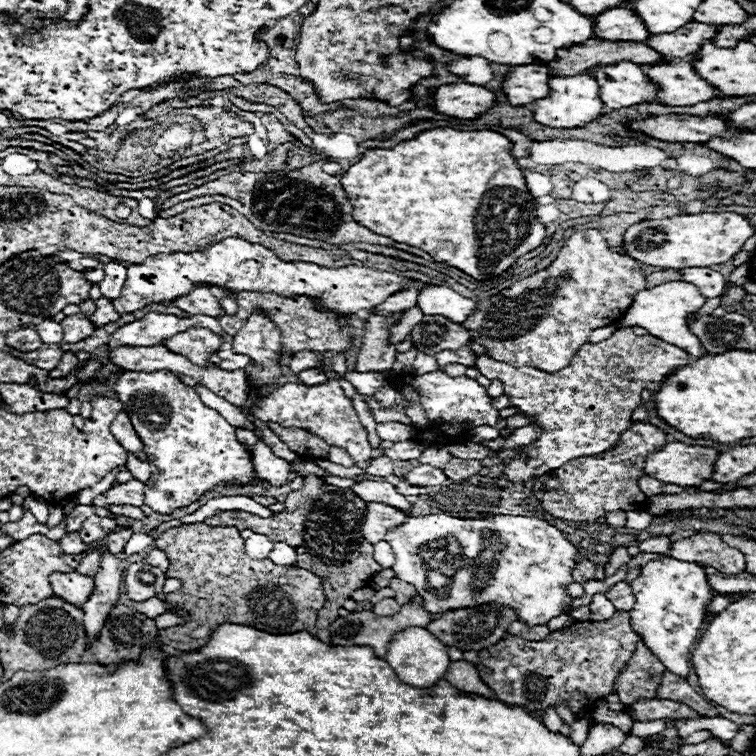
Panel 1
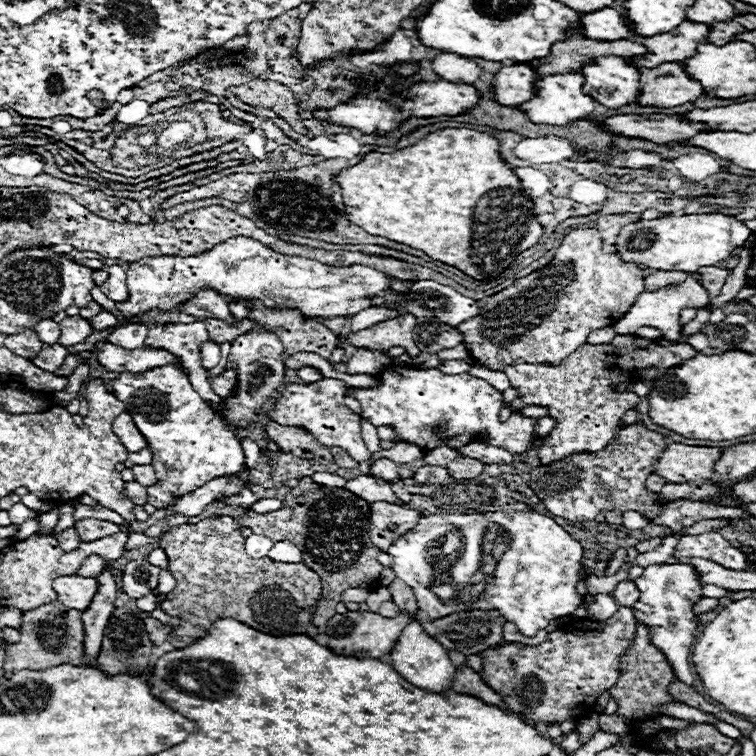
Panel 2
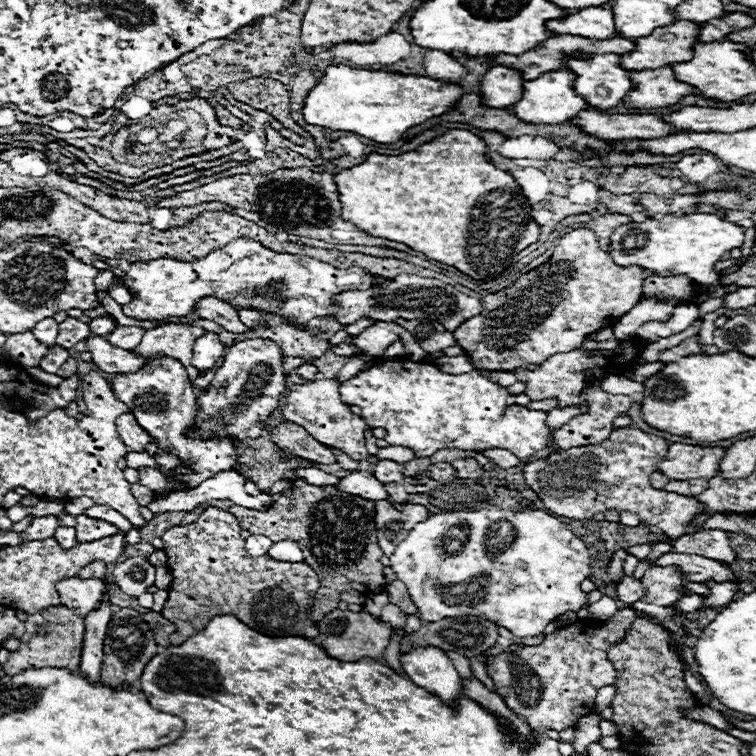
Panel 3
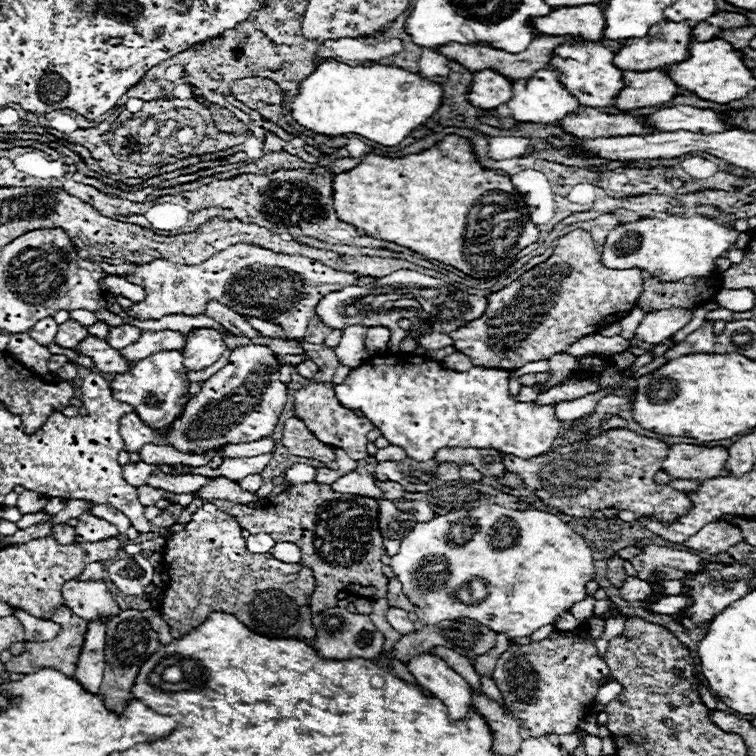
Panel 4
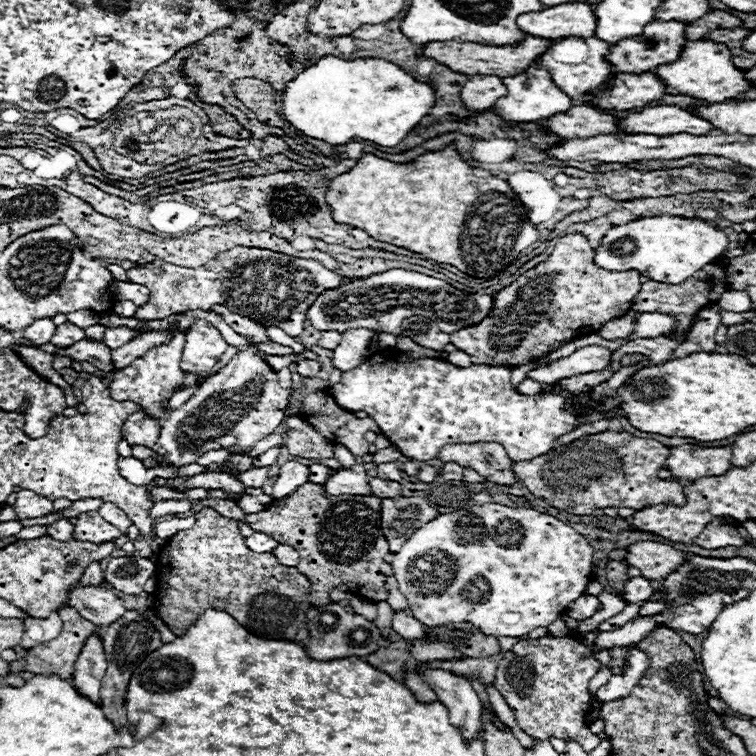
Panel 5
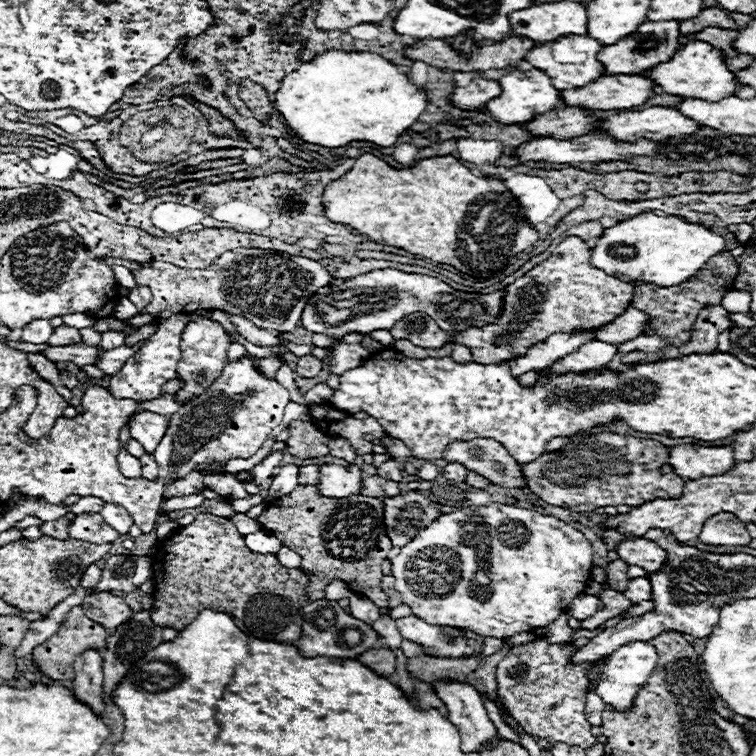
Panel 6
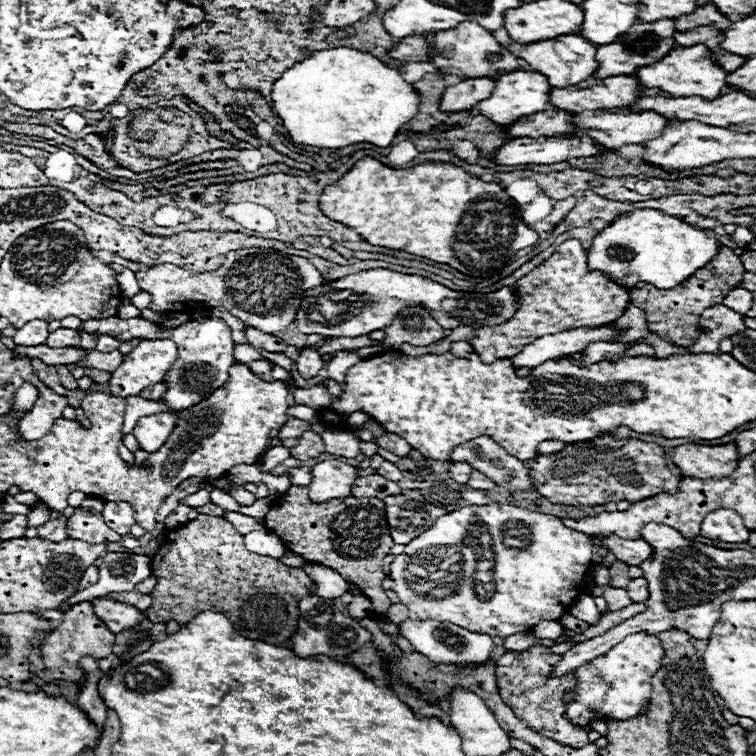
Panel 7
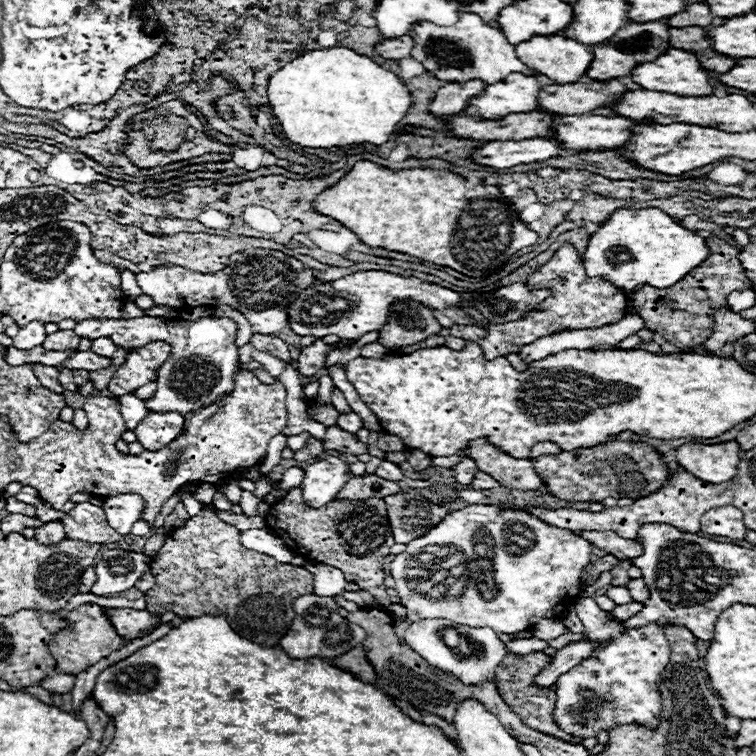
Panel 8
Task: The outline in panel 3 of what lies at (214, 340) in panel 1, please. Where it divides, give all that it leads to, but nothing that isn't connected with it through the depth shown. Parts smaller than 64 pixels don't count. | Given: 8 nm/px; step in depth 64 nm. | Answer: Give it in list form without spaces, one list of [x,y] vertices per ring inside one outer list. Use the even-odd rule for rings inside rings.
[[[164,324],[152,330],[144,332],[144,338],[140,344],[132,350],[140,356],[154,356],[154,354],[172,354],[174,358],[180,358],[184,362],[184,368],[188,370],[190,378],[196,380],[198,370],[190,366],[192,358],[192,342],[204,334],[204,328],[198,324],[184,326],[184,324]]]

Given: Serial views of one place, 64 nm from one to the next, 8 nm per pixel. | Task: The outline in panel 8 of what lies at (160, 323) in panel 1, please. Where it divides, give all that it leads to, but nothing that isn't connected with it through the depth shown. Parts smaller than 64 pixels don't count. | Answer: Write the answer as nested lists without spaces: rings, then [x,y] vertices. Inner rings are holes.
[[[98,338],[98,340],[92,342],[90,350],[96,352],[96,354],[100,354],[100,356],[112,356],[116,352],[116,346],[108,338]]]

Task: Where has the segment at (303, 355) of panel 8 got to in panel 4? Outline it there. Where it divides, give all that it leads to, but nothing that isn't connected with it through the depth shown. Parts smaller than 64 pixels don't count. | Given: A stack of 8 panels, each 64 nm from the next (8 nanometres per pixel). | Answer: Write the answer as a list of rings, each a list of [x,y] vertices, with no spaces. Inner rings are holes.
[[[304,360],[296,366],[296,372],[302,376],[302,378],[314,378],[316,372],[318,372],[318,366],[312,362],[312,360]]]

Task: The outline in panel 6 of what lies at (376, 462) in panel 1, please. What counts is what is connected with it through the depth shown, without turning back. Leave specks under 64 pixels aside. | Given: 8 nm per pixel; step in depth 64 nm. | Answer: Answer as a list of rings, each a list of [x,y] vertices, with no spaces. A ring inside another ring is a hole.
[[[386,460],[384,464],[380,464],[378,466],[378,474],[382,476],[382,478],[392,478],[392,480],[396,480],[396,482],[402,482],[404,478],[402,478],[402,470],[398,468],[398,464],[394,462],[394,460]]]

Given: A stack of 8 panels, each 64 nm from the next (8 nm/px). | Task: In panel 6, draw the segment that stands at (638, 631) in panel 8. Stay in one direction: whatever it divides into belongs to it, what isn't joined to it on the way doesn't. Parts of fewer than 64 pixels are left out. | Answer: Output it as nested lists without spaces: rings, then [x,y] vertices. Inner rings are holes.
[[[580,594],[576,600],[572,600],[568,608],[568,616],[578,620],[586,620],[596,612],[598,612],[598,596],[590,596],[590,594]],[[634,640],[634,642],[628,642],[628,644],[620,646],[618,650],[614,650],[604,662],[602,660],[594,662],[594,666],[588,670],[588,684],[598,680],[596,694],[604,700],[606,706],[612,706],[614,710],[622,712],[622,710],[628,710],[634,704],[638,690],[648,682],[650,674],[656,668],[656,662],[658,662],[656,648],[650,642]]]

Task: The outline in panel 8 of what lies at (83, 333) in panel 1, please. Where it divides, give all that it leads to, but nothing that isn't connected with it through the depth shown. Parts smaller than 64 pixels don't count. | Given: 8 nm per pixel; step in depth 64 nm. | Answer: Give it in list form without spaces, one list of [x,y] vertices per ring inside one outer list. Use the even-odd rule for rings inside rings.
[[[58,330],[58,332],[50,334],[42,342],[42,346],[46,350],[76,350],[78,342],[80,342],[80,338],[72,330]]]

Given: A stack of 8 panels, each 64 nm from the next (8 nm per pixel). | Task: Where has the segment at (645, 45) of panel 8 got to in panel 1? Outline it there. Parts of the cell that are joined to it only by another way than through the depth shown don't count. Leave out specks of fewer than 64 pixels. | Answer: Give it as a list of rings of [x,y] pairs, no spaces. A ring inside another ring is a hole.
[[[688,22],[686,28],[680,26],[680,30],[674,30],[672,34],[650,36],[646,44],[652,46],[652,50],[656,50],[666,62],[672,62],[676,58],[682,60],[686,56],[694,56],[704,42],[714,38],[714,34],[716,26],[700,26],[700,22]]]

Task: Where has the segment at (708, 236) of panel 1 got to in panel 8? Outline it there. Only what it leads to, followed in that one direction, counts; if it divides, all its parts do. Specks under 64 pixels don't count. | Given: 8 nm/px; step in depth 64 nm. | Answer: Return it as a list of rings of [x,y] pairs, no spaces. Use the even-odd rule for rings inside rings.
[[[618,208],[608,220],[590,236],[586,252],[584,252],[584,268],[586,276],[602,276],[608,282],[616,284],[624,292],[632,292],[638,284],[652,284],[656,288],[668,288],[676,284],[688,270],[704,262],[708,256],[708,248],[702,236],[682,228],[668,214],[658,214],[658,208]],[[626,248],[632,256],[628,262],[610,262],[610,250]]]

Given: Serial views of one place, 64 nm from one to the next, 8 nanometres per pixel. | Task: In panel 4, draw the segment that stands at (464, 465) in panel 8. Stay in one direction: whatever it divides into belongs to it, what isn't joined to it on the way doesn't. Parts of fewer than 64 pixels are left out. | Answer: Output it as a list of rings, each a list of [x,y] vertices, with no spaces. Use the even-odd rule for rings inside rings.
[[[450,462],[440,464],[440,466],[436,468],[434,476],[440,478],[440,480],[444,480],[444,482],[452,482],[452,480],[456,480],[456,478],[460,480],[460,466],[458,466],[458,464],[450,464]]]

